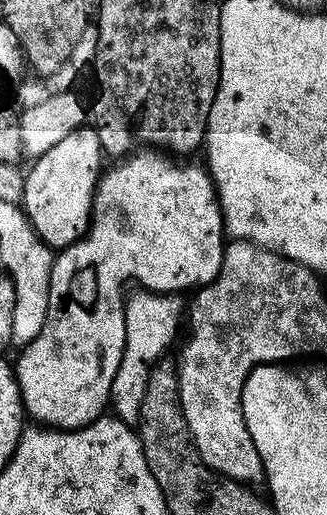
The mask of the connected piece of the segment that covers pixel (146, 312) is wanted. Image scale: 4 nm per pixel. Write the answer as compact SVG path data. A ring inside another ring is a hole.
M139 292L124 303L126 320L126 344L118 372L114 376L110 410L115 417L129 424L139 423L142 412L142 396L146 396L146 384L153 366L165 357L164 349L172 342L176 328L182 324L182 306L179 297L170 294Z

